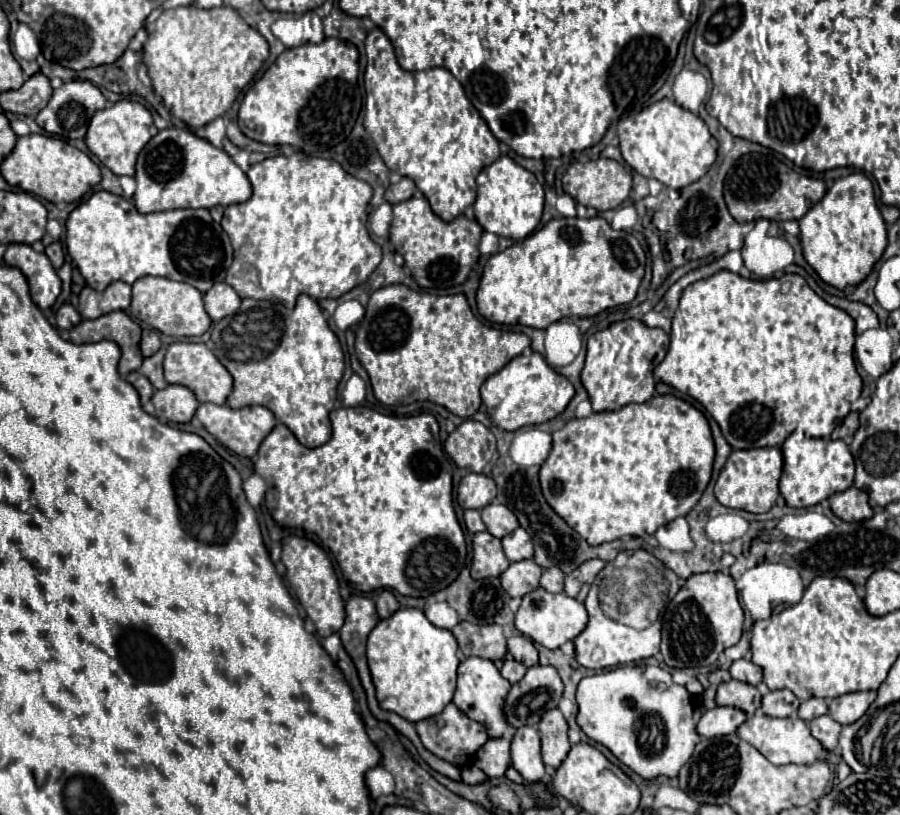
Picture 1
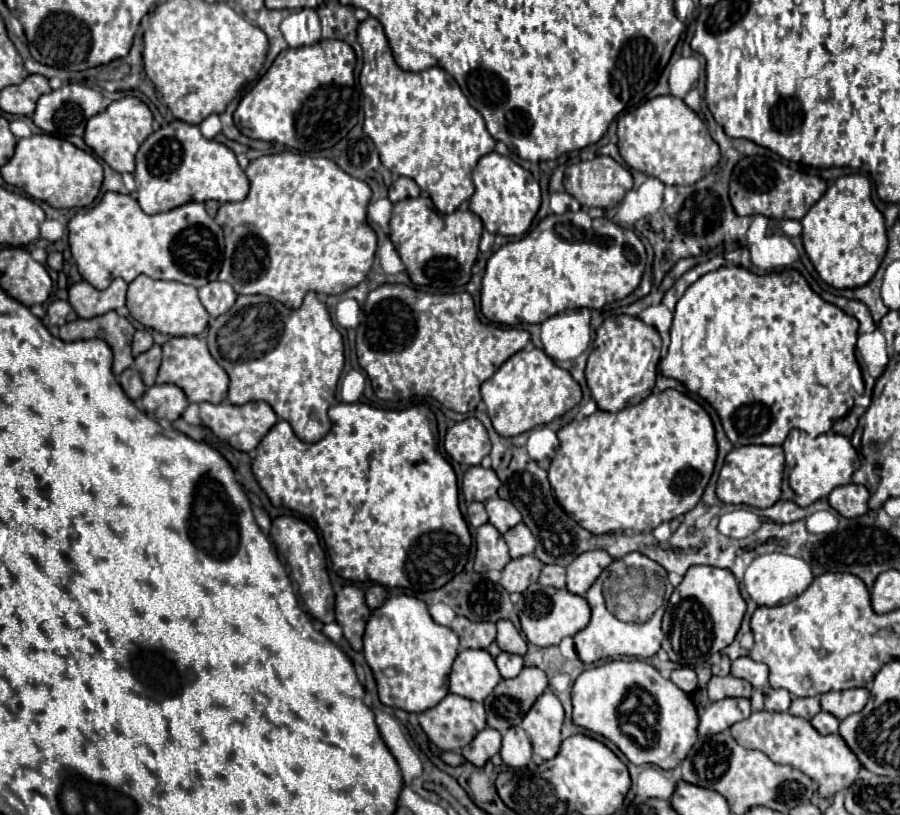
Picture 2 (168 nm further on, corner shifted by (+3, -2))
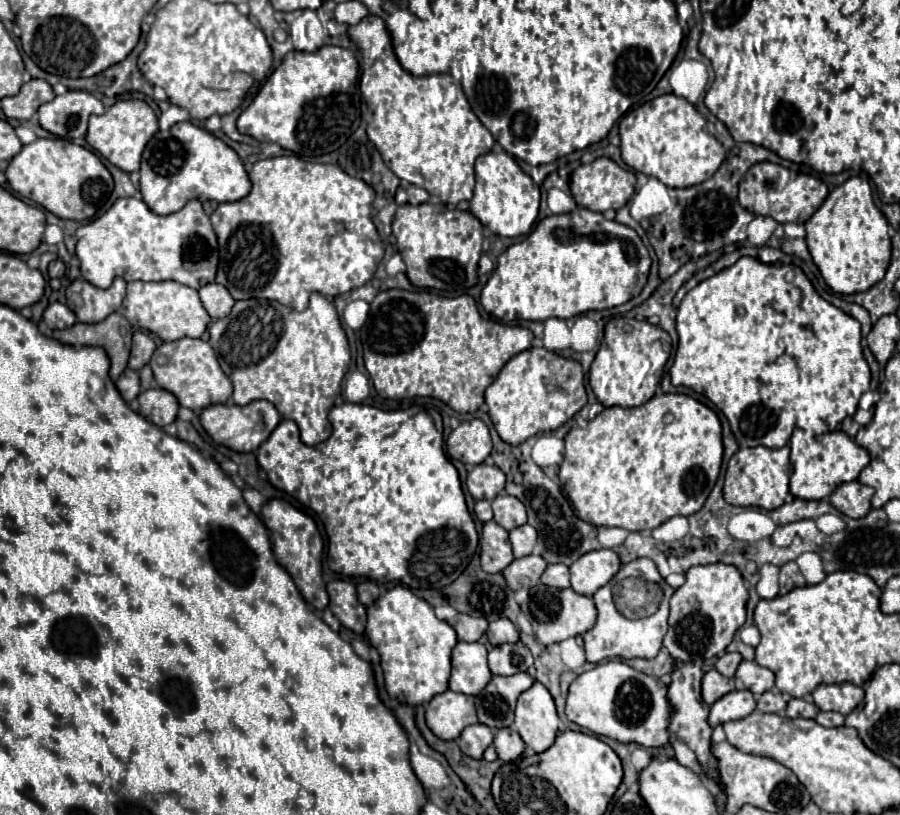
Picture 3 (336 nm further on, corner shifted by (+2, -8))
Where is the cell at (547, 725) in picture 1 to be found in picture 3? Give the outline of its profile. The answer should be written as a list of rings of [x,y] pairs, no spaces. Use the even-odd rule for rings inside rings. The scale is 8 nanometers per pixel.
[[[534,682],[516,700],[514,728],[522,736],[524,744],[534,752],[544,752],[552,746],[558,734],[560,718],[556,714],[554,700],[542,682]]]

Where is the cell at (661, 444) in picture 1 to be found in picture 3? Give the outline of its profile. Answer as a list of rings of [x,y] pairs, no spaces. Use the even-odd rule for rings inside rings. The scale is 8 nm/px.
[[[662,394],[636,408],[604,408],[586,428],[572,428],[566,438],[560,482],[574,504],[576,516],[594,526],[618,526],[630,532],[650,532],[672,516],[698,512],[722,466],[722,424],[712,408],[686,394]]]

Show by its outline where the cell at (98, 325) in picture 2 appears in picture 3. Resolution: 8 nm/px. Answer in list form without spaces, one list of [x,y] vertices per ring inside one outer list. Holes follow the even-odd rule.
[[[114,312],[108,318],[104,318],[98,324],[82,324],[76,322],[72,328],[66,330],[54,330],[52,336],[68,346],[82,348],[82,346],[100,346],[106,350],[110,358],[110,378],[116,382],[116,378],[124,372],[128,366],[130,356],[130,344],[132,344],[132,328],[128,320]]]

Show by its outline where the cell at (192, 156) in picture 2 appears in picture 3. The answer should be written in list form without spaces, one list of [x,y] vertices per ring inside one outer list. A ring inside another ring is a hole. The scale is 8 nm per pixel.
[[[178,122],[170,130],[158,130],[146,144],[140,166],[140,192],[152,212],[172,214],[194,198],[200,202],[236,202],[250,192],[250,178],[228,144],[192,122]]]

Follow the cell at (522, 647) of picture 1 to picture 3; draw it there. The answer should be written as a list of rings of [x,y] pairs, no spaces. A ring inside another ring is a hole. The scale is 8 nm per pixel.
[[[498,618],[488,626],[486,636],[488,636],[488,642],[492,646],[498,646],[498,644],[504,644],[504,642],[516,642],[518,630],[508,618]]]

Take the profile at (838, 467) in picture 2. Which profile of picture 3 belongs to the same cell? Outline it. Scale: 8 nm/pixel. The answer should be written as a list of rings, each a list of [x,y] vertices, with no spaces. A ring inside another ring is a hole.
[[[796,428],[792,438],[790,438],[790,464],[792,464],[792,474],[790,474],[790,492],[796,498],[802,500],[822,500],[828,498],[836,486],[842,482],[852,482],[858,478],[864,466],[870,462],[868,450],[858,446],[848,434],[842,430],[828,432],[822,436],[808,436],[804,430]]]

